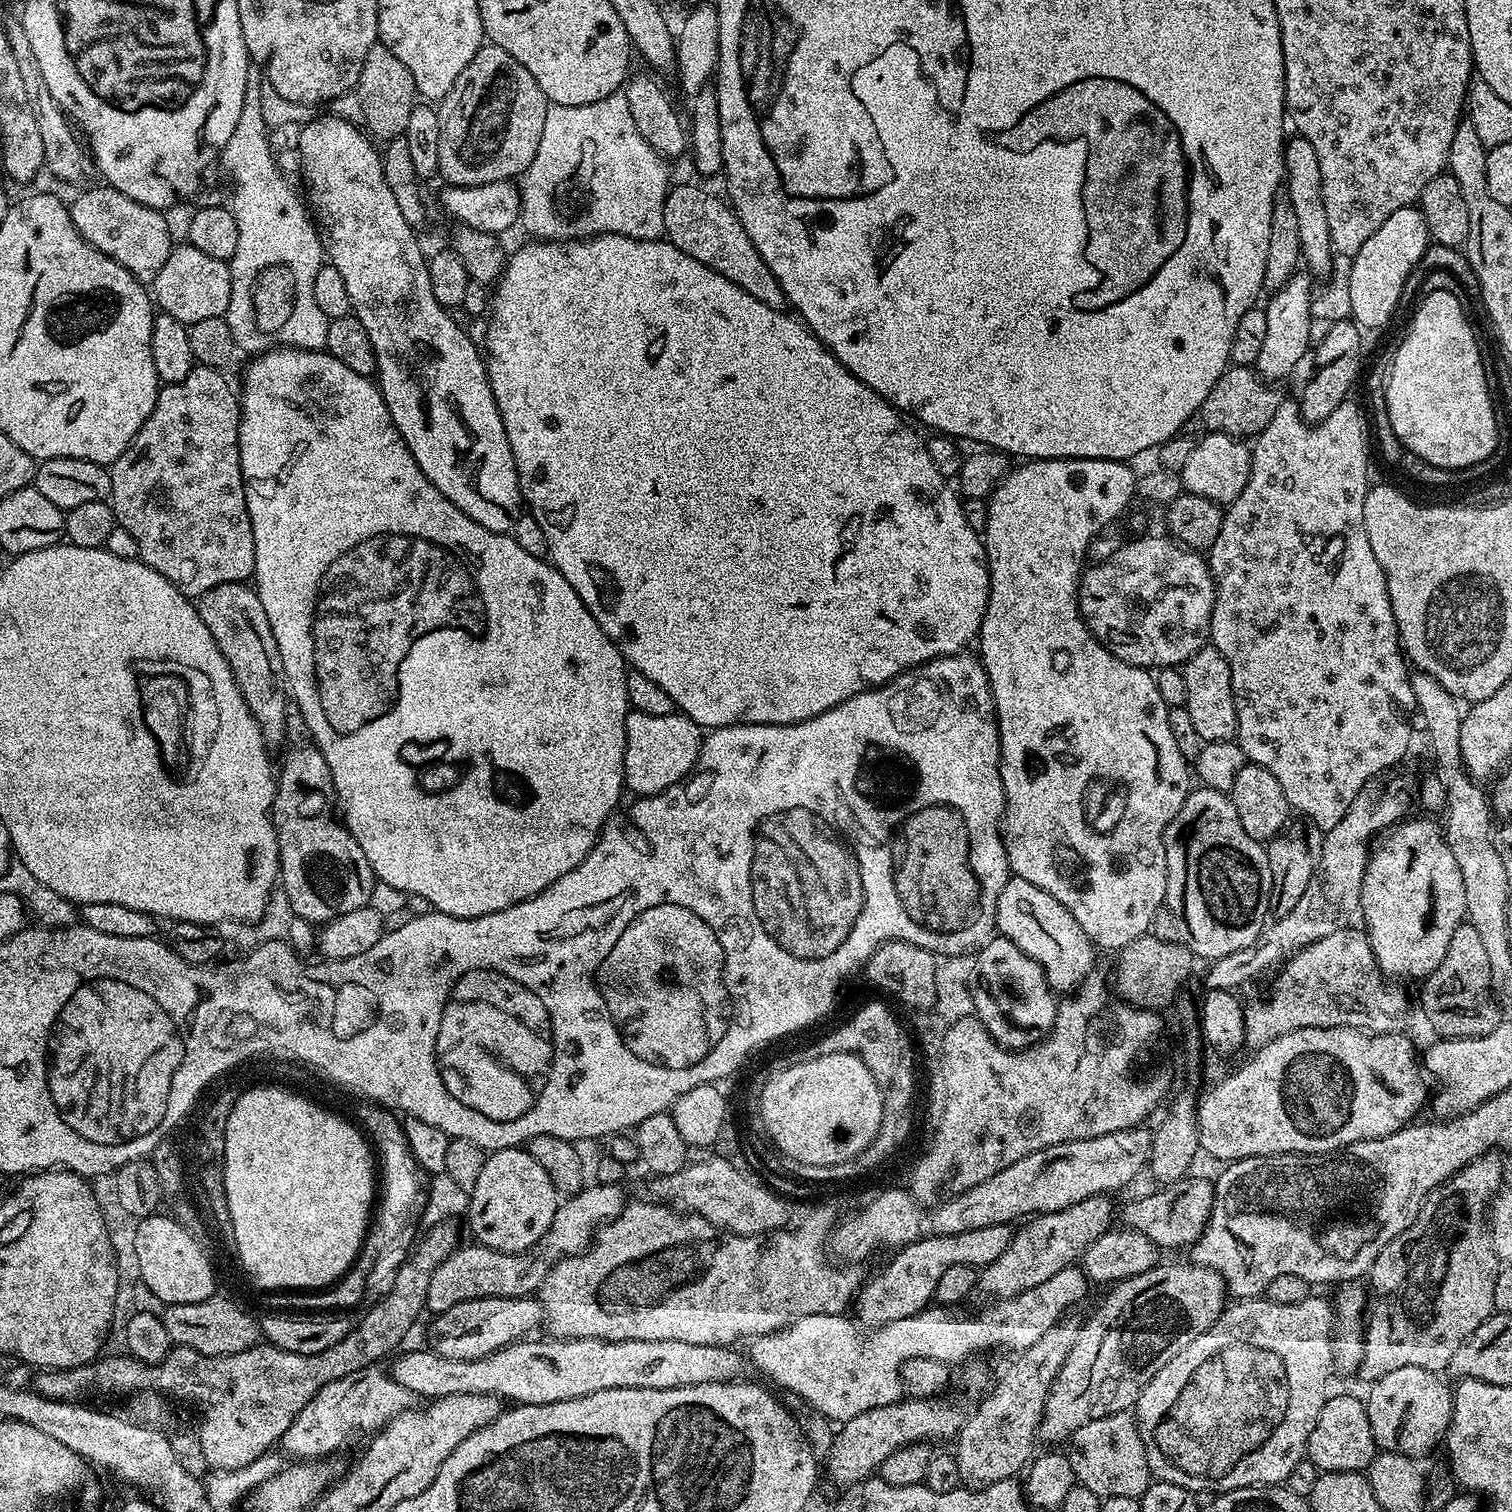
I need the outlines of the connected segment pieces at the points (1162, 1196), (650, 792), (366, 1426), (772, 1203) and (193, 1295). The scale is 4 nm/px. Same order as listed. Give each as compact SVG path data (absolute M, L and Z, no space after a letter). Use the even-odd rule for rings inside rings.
M1189 1174L1182 1180L1163 1185L1160 1192L1152 1192L1149 1196L1140 1196L1137 1200L1128 1200L1119 1205L1118 1220L1123 1227L1133 1228L1138 1234L1146 1234L1157 1249L1184 1248L1196 1243L1196 1239L1204 1232L1206 1222L1212 1213L1212 1203L1216 1193L1213 1181L1203 1180L1197 1174Z
M629 711L626 718L624 786L641 796L653 796L684 779L700 753L702 729L679 711L665 716Z
M380 1366L363 1368L346 1378L338 1378L326 1386L294 1418L290 1430L286 1430L282 1448L292 1458L328 1458L336 1452L351 1436L359 1432L375 1433L388 1424L398 1414L411 1409L414 1397L410 1390L398 1386L394 1378Z
M712 1156L709 1160L698 1161L697 1164L695 1162L685 1164L684 1168L673 1176L652 1178L648 1184L647 1195L657 1202L667 1202L679 1211L706 1218L714 1227L725 1232L733 1232L739 1236L762 1236L783 1229L789 1223L789 1205L783 1200L784 1205L770 1189L772 1188L759 1175L751 1176L750 1173L743 1172L738 1165L731 1164L720 1156Z
M146 1217L138 1223L138 1234L134 1238L135 1252L141 1280L161 1299L165 1306L199 1302L210 1289L210 1271L196 1246L188 1241L188 1235L181 1231L176 1221L170 1218Z

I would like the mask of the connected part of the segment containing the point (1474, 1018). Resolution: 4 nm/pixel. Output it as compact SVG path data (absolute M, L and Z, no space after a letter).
M1463 923L1450 937L1450 950L1446 958L1423 981L1424 989L1420 1000L1424 1003L1424 1012L1432 1023L1432 1028L1440 1038L1457 1040L1471 1036L1490 1034L1501 1022L1502 1009L1492 996L1490 986L1490 961L1484 945L1474 926Z

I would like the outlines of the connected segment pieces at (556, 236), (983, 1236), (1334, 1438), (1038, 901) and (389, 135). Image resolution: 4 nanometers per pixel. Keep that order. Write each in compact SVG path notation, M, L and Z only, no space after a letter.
M623 94L607 96L598 102L590 102L586 106L558 106L552 104L546 114L546 126L542 130L542 142L538 142L538 154L534 154L534 162L524 171L519 181L520 219L519 223L529 232L529 237L536 240L587 240L601 232L621 232L635 240L658 240L665 235L663 226L663 203L666 202L670 189L668 168L665 157L659 156L648 145L646 138L638 134L638 126L634 126L634 118L630 118L630 105Z
M999 1224L961 1234L928 1236L899 1249L893 1255L895 1257L874 1274L880 1280L880 1320L871 1320L868 1326L877 1328L924 1311L933 1301L938 1280L947 1267L969 1264L975 1268L983 1268L992 1264L1012 1240L1012 1233L1009 1225Z
M1329 1395L1327 1402L1322 1406L1322 1414L1318 1414L1318 1422L1308 1439L1307 1459L1311 1460L1315 1468L1321 1472L1364 1472L1372 1465L1378 1449L1376 1439L1370 1430L1368 1406L1363 1399L1356 1396Z
M1020 876L1009 878L1006 886L1002 886L1002 894L998 894L995 931L1014 942L1022 954L1028 954L1034 962L1038 962L1053 993L1071 993L1093 971L1094 945L1074 914L1070 914L1058 898L1046 894L1046 890L1038 890L1034 882L1026 882Z
M379 42L370 46L366 58L362 61L362 74L358 74L355 96L360 103L360 116L365 124L363 127L380 142L403 137L406 125L410 123L410 110L414 110L418 103L418 93L414 78L410 78L410 70L406 70L406 66L402 66L402 62L394 58L389 48Z

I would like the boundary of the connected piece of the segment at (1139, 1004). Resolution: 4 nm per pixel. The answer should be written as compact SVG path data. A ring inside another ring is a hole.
M1150 934L1142 935L1134 942L1130 942L1129 944L1127 944L1125 948L1119 949L1117 956L1120 957L1118 957L1116 960L1116 988L1114 984L1115 995L1119 997L1119 999L1123 1001L1123 1003L1130 1004L1134 1008L1146 1008L1149 1010L1161 1010L1160 1008L1166 1007L1168 1003L1169 1007L1169 1005L1171 1005L1173 1001L1175 1001L1177 997L1181 995L1180 987L1183 986L1184 979L1186 979L1187 976L1191 974L1192 963L1194 963L1194 957L1192 955L1192 952L1188 948L1185 948L1183 944L1179 942L1162 942L1162 938L1154 938Z

